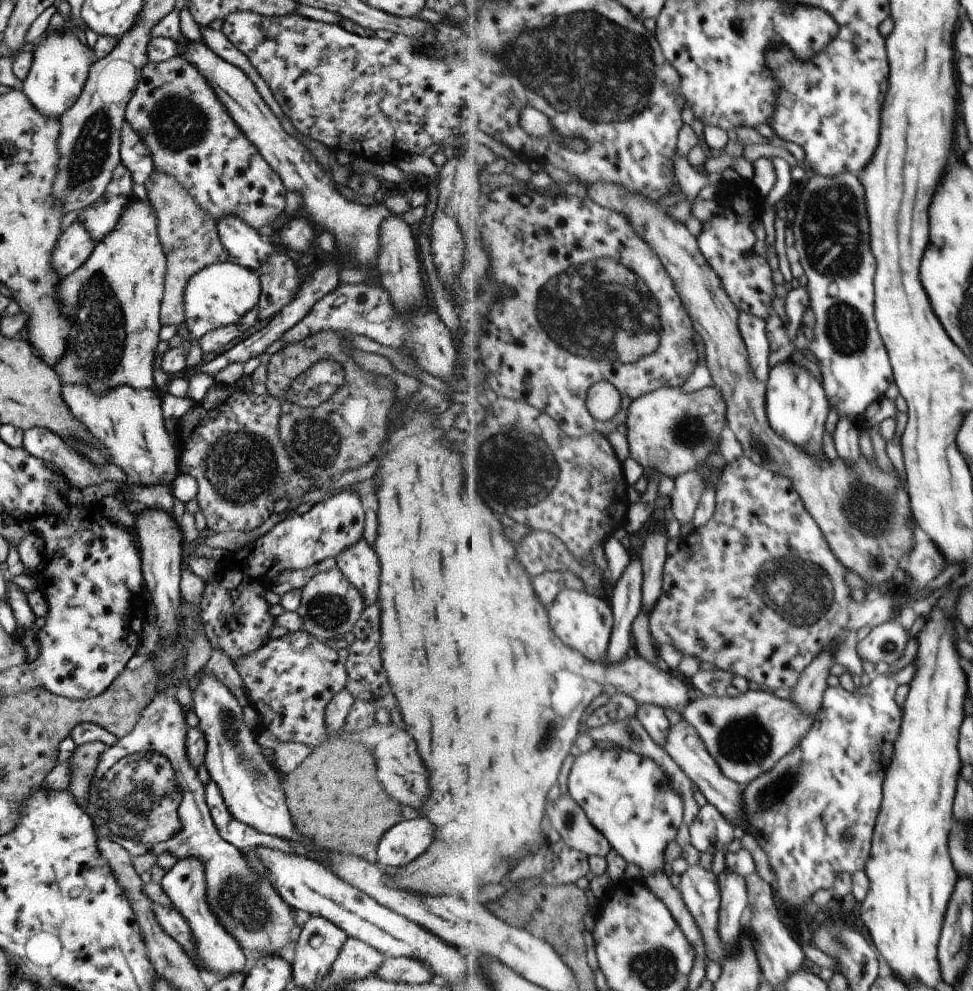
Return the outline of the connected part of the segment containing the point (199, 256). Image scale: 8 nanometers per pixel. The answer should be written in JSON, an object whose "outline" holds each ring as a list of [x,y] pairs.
{"outline":[[[152,169],[143,182],[146,200],[154,208],[158,220],[156,229],[159,244],[166,258],[164,289],[158,312],[160,326],[183,322],[183,291],[188,279],[202,268],[213,263],[228,260],[226,250],[221,246],[216,231],[216,222],[189,196],[175,177],[163,171]]]}

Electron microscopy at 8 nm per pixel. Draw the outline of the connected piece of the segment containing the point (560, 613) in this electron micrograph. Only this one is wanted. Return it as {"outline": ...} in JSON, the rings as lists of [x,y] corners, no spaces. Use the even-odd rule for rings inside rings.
{"outline":[[[565,589],[549,607],[551,624],[557,636],[571,648],[582,652],[591,662],[603,661],[610,650],[616,616],[609,597],[595,596],[587,591]]]}

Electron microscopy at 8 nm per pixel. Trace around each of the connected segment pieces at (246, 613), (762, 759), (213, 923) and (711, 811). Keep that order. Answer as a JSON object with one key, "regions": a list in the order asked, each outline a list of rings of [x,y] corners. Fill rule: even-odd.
{"regions":[[[[343,491],[312,504],[302,514],[289,514],[253,542],[245,543],[234,554],[228,554],[224,563],[216,566],[211,580],[204,583],[203,593],[198,604],[202,630],[211,648],[223,652],[234,666],[238,659],[263,646],[268,640],[269,630],[275,629],[275,617],[269,613],[269,604],[263,599],[264,592],[271,588],[271,584],[275,584],[275,575],[285,568],[309,568],[323,558],[338,555],[344,548],[359,541],[362,537],[364,510],[365,505],[359,501],[355,492]]],[[[765,688],[749,690],[738,697],[702,694],[687,705],[684,718],[699,731],[725,776],[744,789],[771,771],[783,756],[791,754],[816,722],[815,714],[805,712],[790,698],[766,692]]],[[[194,856],[177,859],[175,864],[168,868],[159,882],[163,892],[169,898],[176,911],[188,920],[196,948],[196,957],[204,964],[204,970],[223,974],[241,972],[245,966],[245,957],[234,936],[228,933],[220,923],[206,899],[206,880],[203,863]]],[[[709,802],[700,808],[696,819],[688,824],[691,844],[699,852],[715,852],[739,835],[738,829],[728,822],[719,808]]]]}

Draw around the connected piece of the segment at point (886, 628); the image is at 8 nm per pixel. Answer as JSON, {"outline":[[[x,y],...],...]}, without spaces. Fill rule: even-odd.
{"outline":[[[898,620],[876,626],[858,642],[858,651],[863,660],[874,665],[886,662],[888,665],[897,662],[905,654],[909,644],[909,632]]]}

